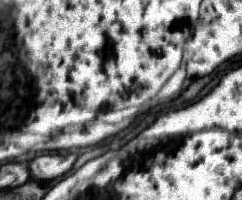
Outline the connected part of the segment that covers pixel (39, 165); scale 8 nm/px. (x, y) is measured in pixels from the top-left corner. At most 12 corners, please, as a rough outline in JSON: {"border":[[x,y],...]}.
{"border":[[76,153],[40,155],[28,163],[34,181],[72,169]]}

